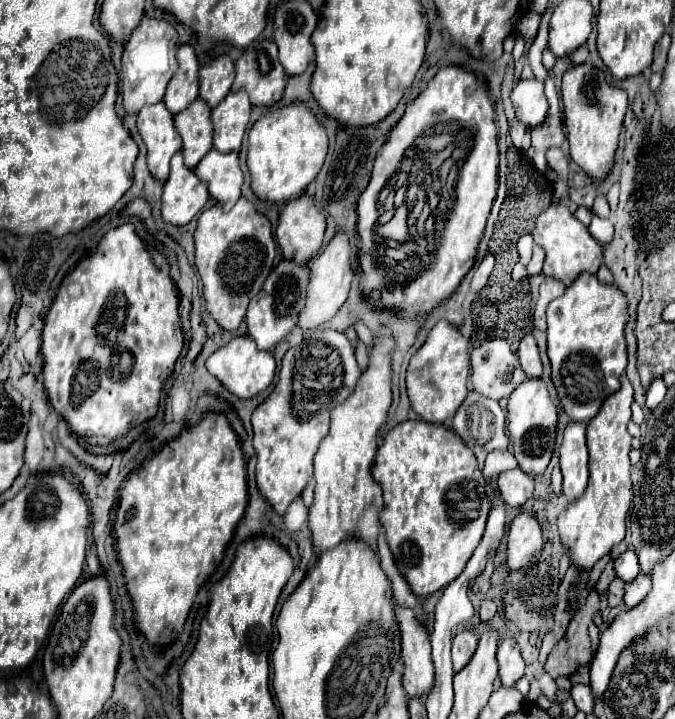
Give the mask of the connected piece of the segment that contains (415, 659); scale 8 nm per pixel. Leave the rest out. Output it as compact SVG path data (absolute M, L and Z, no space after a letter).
M396 606L402 632L402 660L404 660L404 690L410 698L424 700L434 686L434 664L430 658L428 632L416 622L410 610Z

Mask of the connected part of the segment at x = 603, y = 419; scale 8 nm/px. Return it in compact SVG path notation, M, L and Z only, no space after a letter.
M626 376L620 378L620 390L610 394L598 414L588 422L586 438L588 438L588 452L590 452L590 480L586 492L574 500L574 504L568 504L564 512L558 518L558 530L562 536L564 546L570 550L570 560L574 566L580 568L592 568L602 556L606 556L612 546L620 544L626 534L626 516L632 504L632 480L631 462L628 460L628 452L631 450L632 436L628 434L628 422L630 422L630 404L632 404L632 386Z

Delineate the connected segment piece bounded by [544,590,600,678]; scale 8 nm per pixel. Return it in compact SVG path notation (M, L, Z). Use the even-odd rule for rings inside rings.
M592 590L588 596L588 602L584 608L576 612L572 618L566 636L556 644L556 648L548 654L544 670L552 676L570 676L578 672L584 666L592 664L592 640L588 634L588 626L594 622L594 616L598 614L598 596Z

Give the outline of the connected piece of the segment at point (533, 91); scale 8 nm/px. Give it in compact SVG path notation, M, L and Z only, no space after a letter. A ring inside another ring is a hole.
M536 78L520 80L514 86L510 100L516 110L518 122L522 122L524 126L534 128L546 120L548 100L544 96L544 84L540 80L536 80Z

